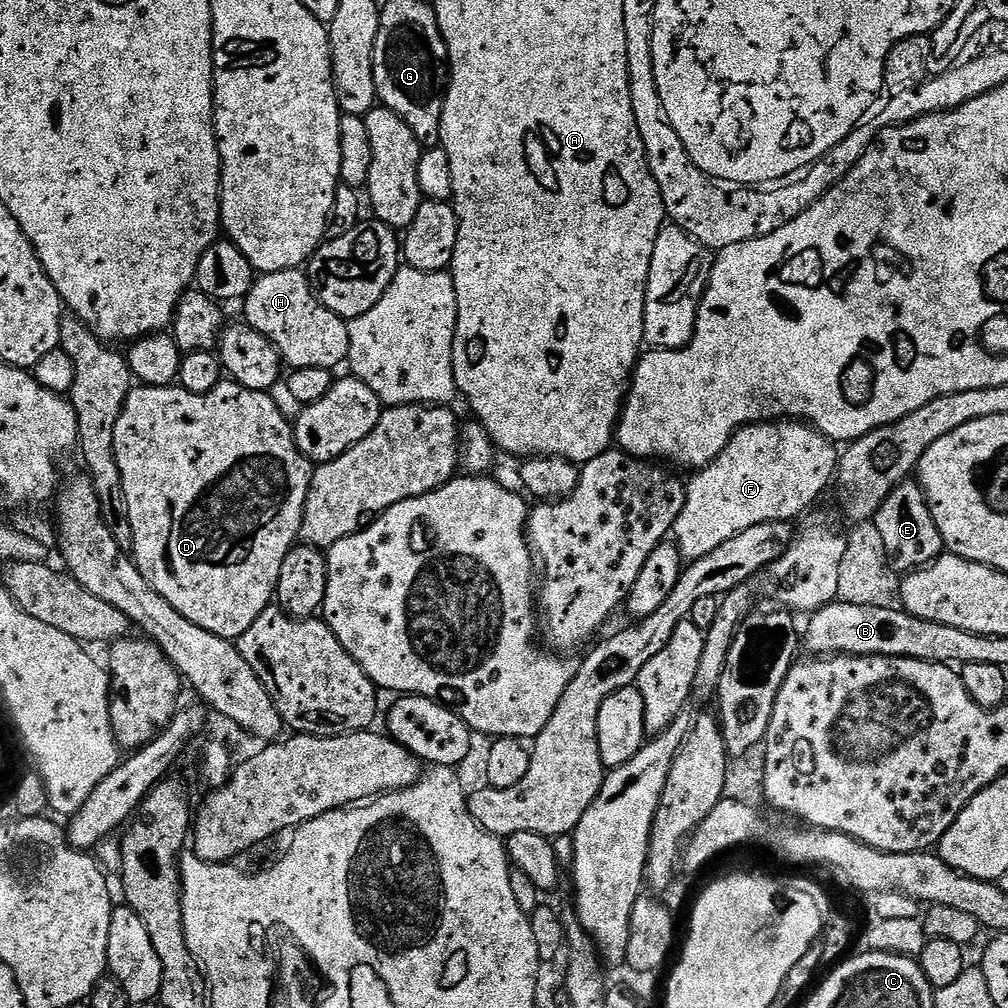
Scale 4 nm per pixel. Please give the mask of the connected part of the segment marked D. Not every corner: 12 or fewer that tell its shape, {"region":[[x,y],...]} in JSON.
{"region":[[133,387],[131,559],[239,641],[314,465],[275,395]]}

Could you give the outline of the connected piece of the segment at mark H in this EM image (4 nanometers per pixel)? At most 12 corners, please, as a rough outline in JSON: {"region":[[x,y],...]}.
{"region":[[300,268],[263,273],[243,319],[289,369],[347,361],[346,321]]}

